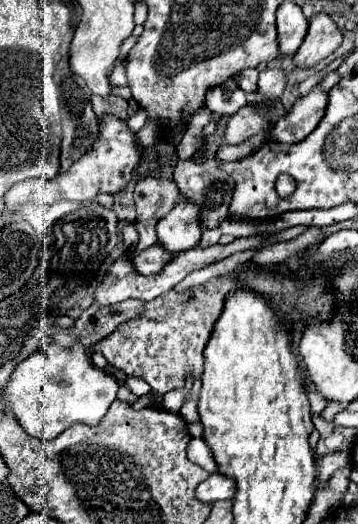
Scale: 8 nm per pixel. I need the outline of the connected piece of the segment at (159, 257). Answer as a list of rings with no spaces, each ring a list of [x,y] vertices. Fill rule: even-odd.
[[[157,244],[141,254],[131,254],[131,256],[133,256],[135,270],[143,276],[159,274],[165,268],[165,264],[169,262],[169,254],[165,254],[165,250],[161,250],[161,246],[157,246]]]

